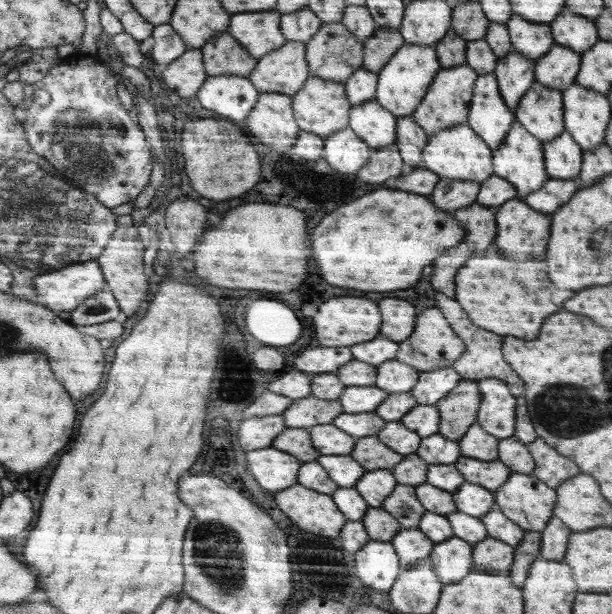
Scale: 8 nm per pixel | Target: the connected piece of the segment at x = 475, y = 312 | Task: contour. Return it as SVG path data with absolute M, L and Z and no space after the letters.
M529 261L529 263L513 263L513 275L505 271L501 275L477 275L475 271L463 267L459 269L457 281L457 297L461 299L461 307L469 311L469 319L479 327L493 331L497 335L513 335L521 339L535 339L543 321L561 311L563 303L573 297L573 291L561 291L547 279L547 263L545 261Z

